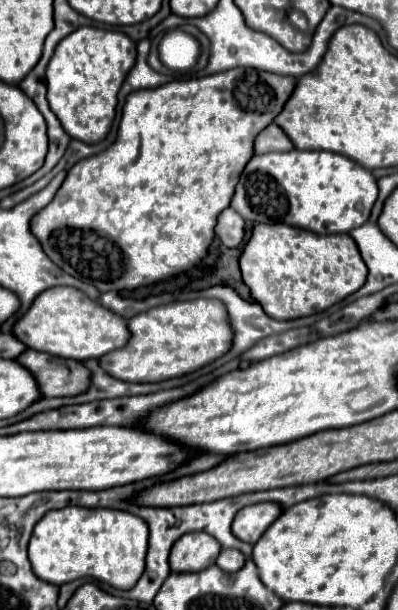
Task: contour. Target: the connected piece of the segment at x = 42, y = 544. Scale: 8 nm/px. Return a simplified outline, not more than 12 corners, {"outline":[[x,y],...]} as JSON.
{"outline":[[64,507],[36,523],[28,555],[54,585],[132,589],[144,519]]}

